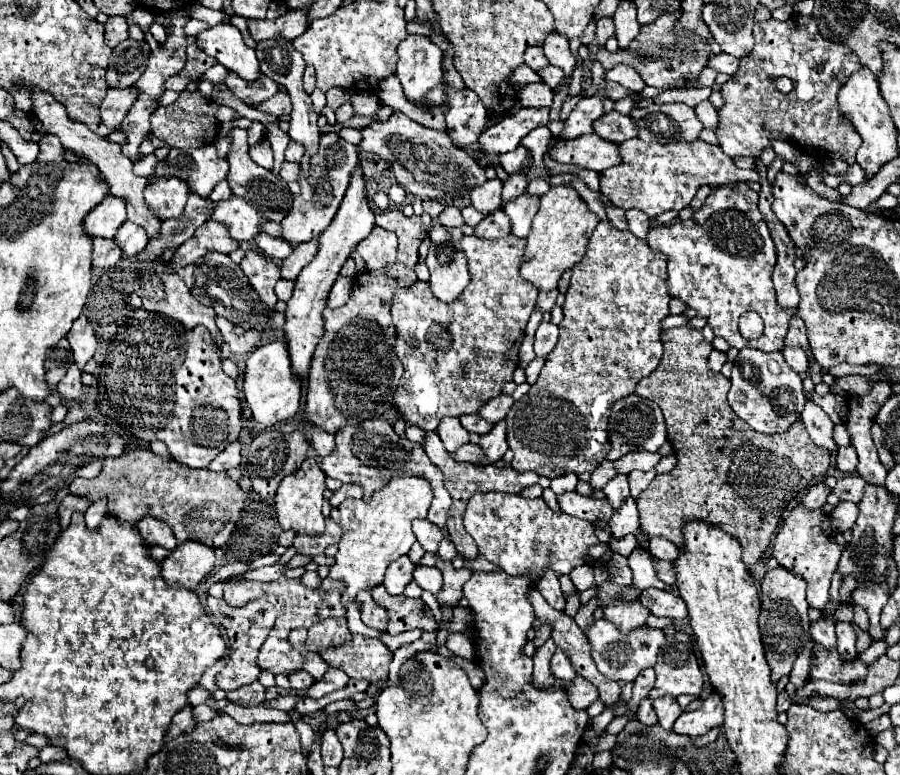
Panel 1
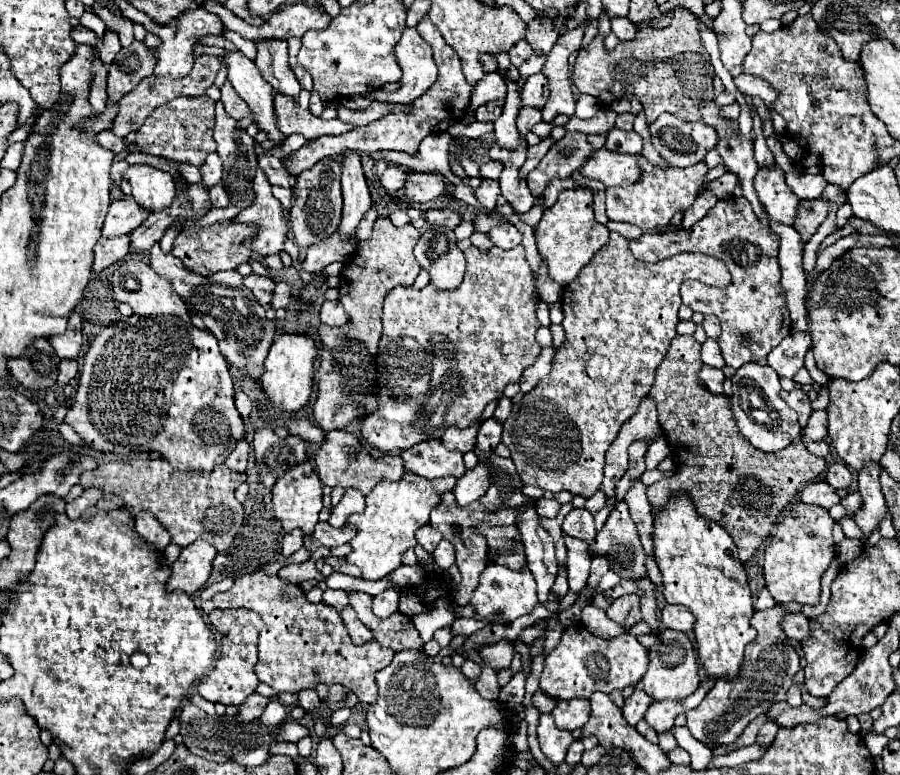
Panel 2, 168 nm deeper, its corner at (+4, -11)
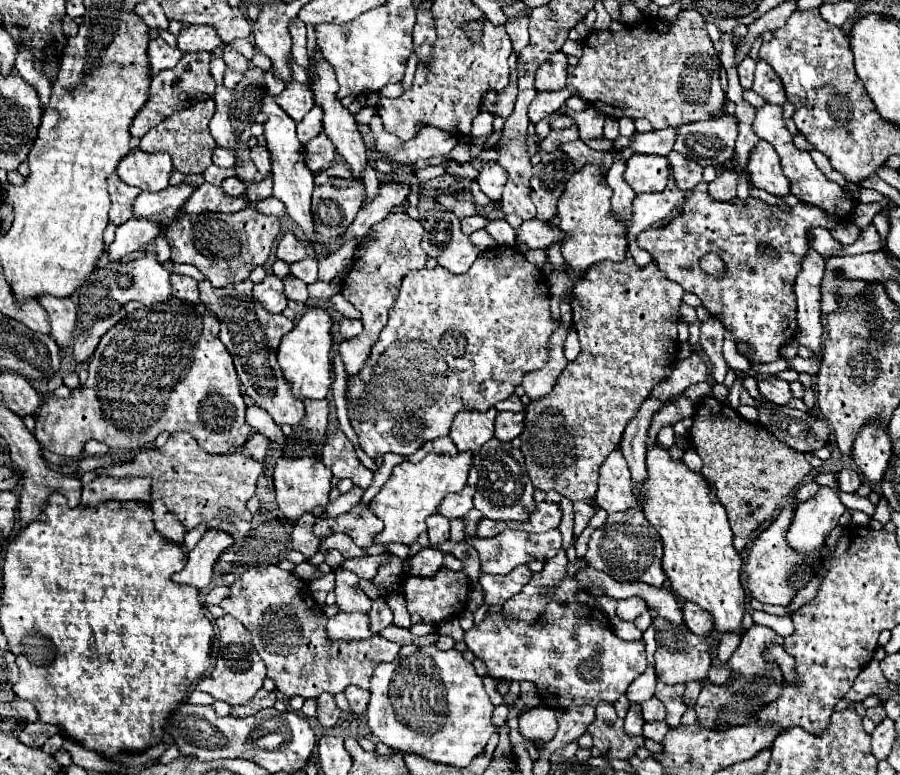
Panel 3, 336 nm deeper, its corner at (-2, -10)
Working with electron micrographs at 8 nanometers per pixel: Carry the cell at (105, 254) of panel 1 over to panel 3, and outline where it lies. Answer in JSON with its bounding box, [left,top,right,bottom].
[108,217,162,261]

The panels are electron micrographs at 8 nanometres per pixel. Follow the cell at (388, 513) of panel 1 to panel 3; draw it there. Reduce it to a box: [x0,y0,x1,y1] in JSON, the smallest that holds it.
[368,453,472,545]

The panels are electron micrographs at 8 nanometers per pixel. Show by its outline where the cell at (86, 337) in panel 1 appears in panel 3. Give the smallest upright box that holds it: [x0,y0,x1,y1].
[36,297,76,347]

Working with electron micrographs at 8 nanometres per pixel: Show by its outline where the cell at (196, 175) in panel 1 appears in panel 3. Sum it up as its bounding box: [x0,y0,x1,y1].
[214,147,236,167]

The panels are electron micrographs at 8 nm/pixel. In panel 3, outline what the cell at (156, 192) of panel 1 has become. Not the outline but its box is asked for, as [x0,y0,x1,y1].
[116,149,172,191]

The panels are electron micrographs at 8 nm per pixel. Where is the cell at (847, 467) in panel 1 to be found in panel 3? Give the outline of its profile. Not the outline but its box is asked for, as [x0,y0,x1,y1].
[838,469,862,493]

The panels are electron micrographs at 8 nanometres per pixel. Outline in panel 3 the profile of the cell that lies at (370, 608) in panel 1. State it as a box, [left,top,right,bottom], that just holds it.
[326,613,372,641]

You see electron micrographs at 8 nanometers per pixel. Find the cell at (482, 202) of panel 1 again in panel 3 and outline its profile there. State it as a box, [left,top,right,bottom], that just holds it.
[476,161,508,201]

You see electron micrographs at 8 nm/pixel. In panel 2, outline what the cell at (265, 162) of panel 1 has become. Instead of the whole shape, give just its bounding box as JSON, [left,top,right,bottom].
[232,168,288,256]

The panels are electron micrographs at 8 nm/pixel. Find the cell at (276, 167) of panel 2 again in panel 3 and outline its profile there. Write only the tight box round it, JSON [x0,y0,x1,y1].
[250,145,270,177]

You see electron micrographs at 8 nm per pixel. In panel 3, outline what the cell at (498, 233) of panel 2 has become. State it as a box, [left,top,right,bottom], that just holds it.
[516,219,564,249]

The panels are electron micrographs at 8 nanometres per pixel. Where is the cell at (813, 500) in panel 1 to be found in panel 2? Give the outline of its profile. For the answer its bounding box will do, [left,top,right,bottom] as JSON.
[802,482,840,508]

